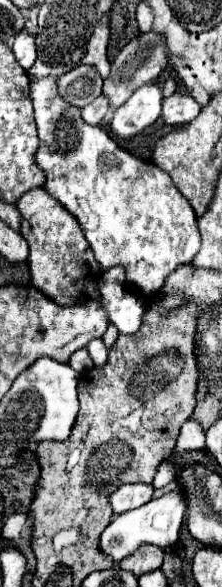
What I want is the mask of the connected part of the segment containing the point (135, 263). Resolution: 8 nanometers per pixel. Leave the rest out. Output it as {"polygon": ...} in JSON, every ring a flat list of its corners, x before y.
{"polygon":[[29,78,29,94,41,138,37,164,47,172,45,188,79,220,83,234,89,240,103,270,121,264,127,270,129,282,137,284,145,296,157,296,169,272,181,264,189,264,199,252,201,238,197,230,197,216,191,204,175,188,171,176,157,164,145,162,123,150,101,126,89,126,81,118,79,108,65,104,61,94,57,94,57,78]]}

